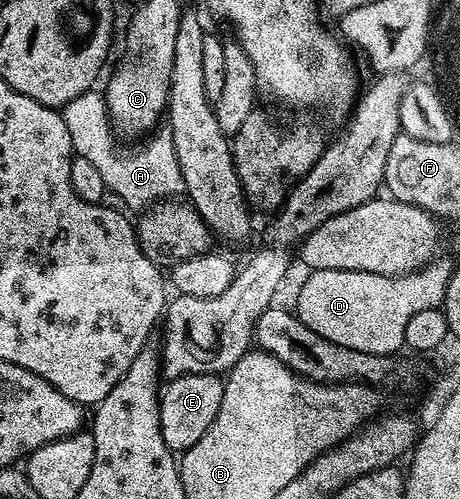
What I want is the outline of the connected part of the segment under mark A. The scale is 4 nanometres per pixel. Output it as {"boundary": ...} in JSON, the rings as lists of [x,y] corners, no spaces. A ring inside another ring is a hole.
{"boundary":[[[91,90],[75,97],[61,109],[67,133],[71,136],[74,154],[91,162],[103,176],[106,190],[117,195],[126,208],[144,210],[160,199],[173,199],[180,196],[185,189],[179,159],[175,153],[175,145],[167,127],[158,128],[148,136],[141,147],[127,149],[119,145],[116,134],[109,123],[104,96],[98,90]]]}

